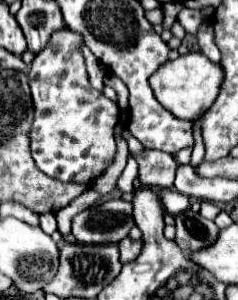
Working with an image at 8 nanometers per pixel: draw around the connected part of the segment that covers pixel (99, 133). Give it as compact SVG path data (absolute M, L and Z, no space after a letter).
M70 29L56 31L30 63L28 83L34 101L30 149L36 167L52 179L92 185L114 163L118 105L92 89L80 53L82 37Z

